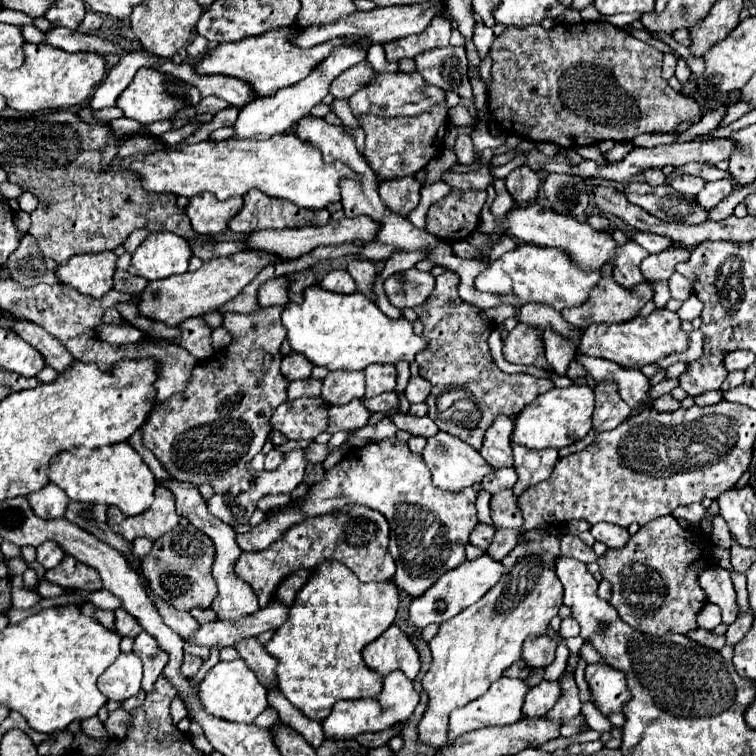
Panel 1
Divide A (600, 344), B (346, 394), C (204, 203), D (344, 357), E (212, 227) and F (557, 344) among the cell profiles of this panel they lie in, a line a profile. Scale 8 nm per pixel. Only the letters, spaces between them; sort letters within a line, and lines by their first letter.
A
B
C E
D
F

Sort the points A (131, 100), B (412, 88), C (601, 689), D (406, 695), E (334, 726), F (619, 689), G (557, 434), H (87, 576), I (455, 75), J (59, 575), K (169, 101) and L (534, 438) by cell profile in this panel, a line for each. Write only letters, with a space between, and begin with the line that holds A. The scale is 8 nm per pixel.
A K
B
C F
D E
G L
H J
I

